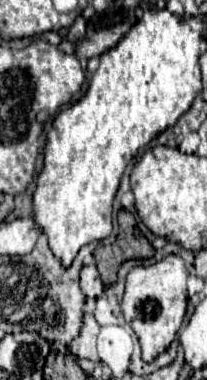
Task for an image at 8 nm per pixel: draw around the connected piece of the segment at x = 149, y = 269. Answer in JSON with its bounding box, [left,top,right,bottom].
[121,254,187,362]

